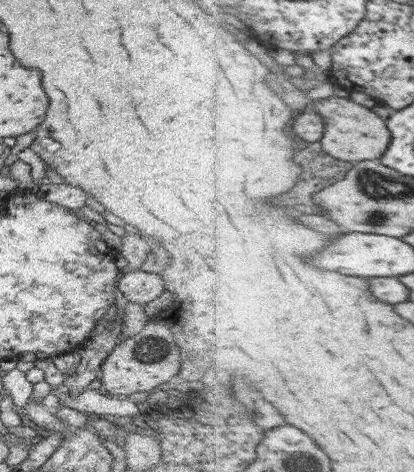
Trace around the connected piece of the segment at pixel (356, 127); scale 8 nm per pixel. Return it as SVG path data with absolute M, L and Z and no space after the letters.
M333 94L318 100L314 111L323 117L325 132L322 138L322 147L339 160L358 163L364 160L382 158L392 141L392 132L388 121L376 113L372 108L366 108L347 96Z

